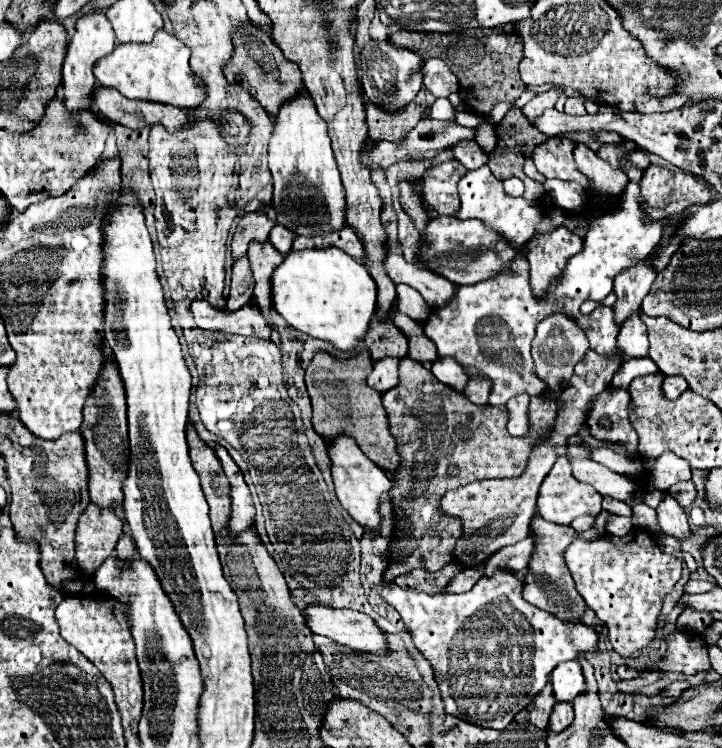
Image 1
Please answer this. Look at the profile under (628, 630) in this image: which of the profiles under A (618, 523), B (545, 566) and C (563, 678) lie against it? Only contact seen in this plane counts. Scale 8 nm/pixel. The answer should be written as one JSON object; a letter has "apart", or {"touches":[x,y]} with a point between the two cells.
{"A":{"touches":[617,535]},"B":{"touches":[568,567]},"C":"apart"}

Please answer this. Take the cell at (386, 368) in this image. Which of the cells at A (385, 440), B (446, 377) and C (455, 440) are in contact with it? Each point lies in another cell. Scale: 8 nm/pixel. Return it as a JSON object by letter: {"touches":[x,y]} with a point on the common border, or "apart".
{"A":{"touches":[368,384]},"B":"apart","C":{"touches":[398,378]}}

